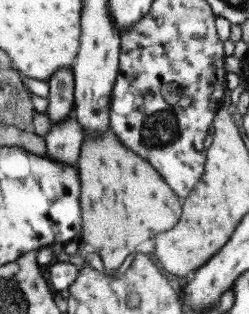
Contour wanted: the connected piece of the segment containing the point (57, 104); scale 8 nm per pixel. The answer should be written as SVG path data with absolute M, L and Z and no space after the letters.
M60 69L50 76L47 81L50 85L48 96L48 116L52 125L66 120L74 109L74 76L72 69Z

